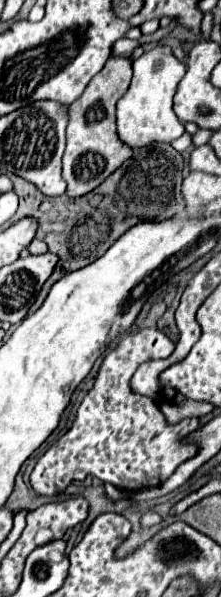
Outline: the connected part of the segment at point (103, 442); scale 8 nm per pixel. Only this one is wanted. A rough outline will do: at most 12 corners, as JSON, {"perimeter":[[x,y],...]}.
{"perimeter":[[164,331],[106,353],[70,431],[30,483],[56,495],[88,475],[126,491],[160,485],[196,453],[154,399],[130,389],[164,359]]}

